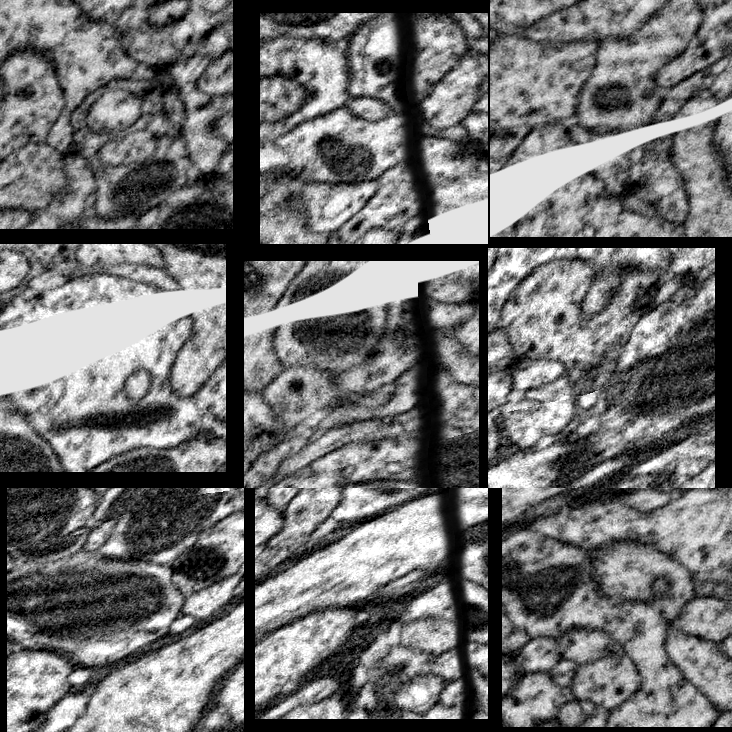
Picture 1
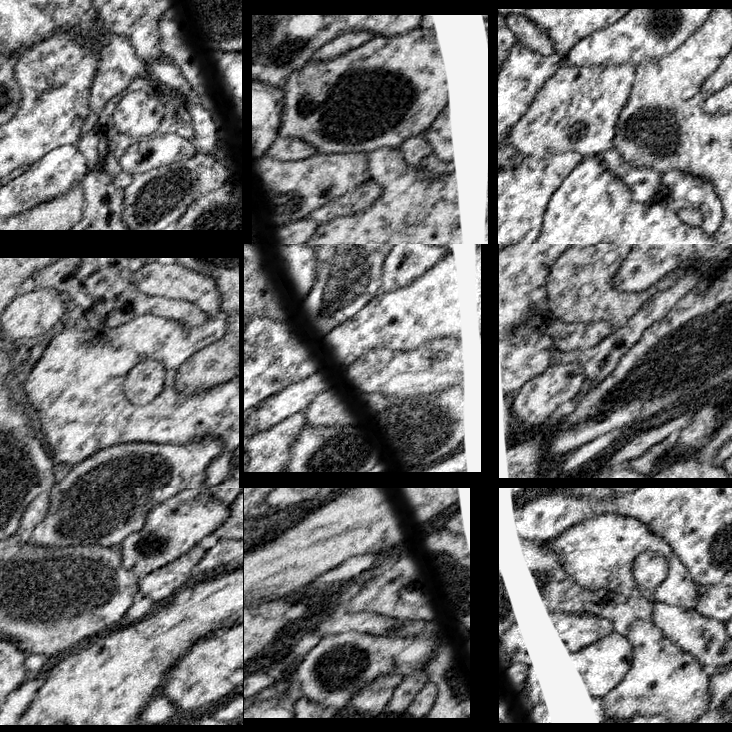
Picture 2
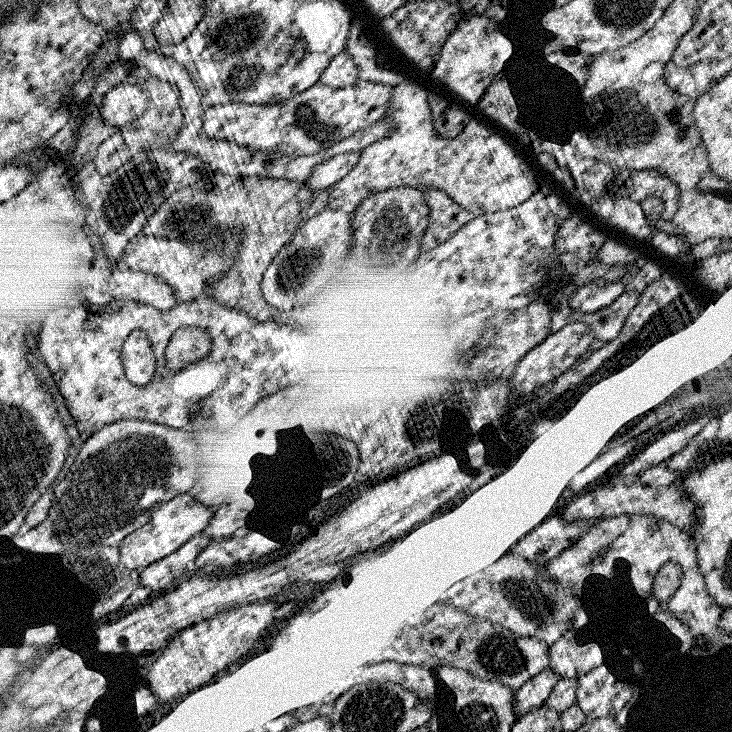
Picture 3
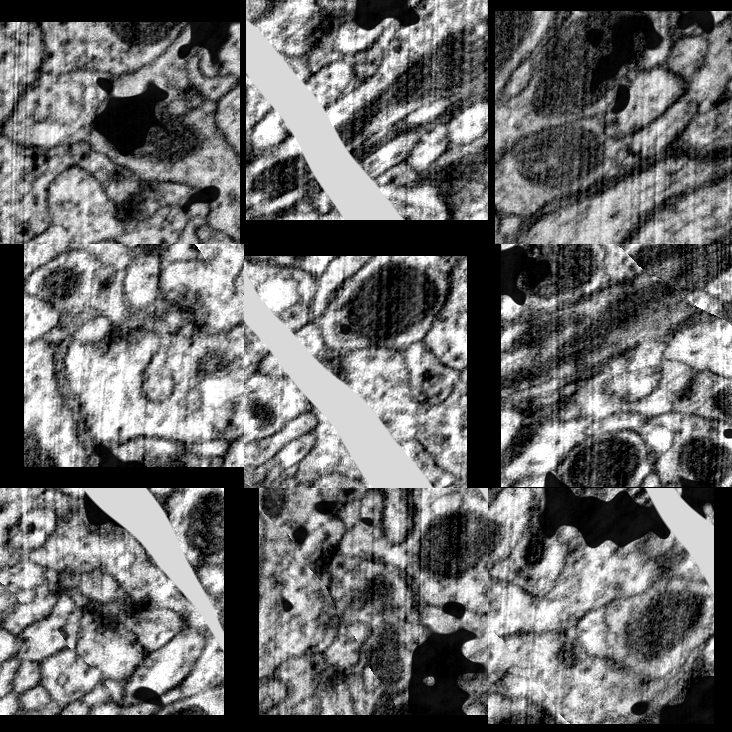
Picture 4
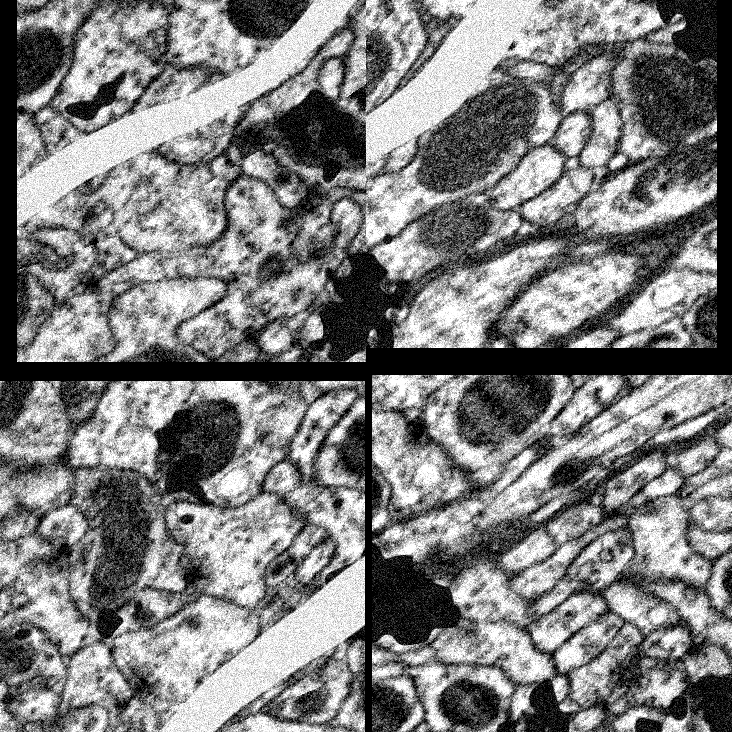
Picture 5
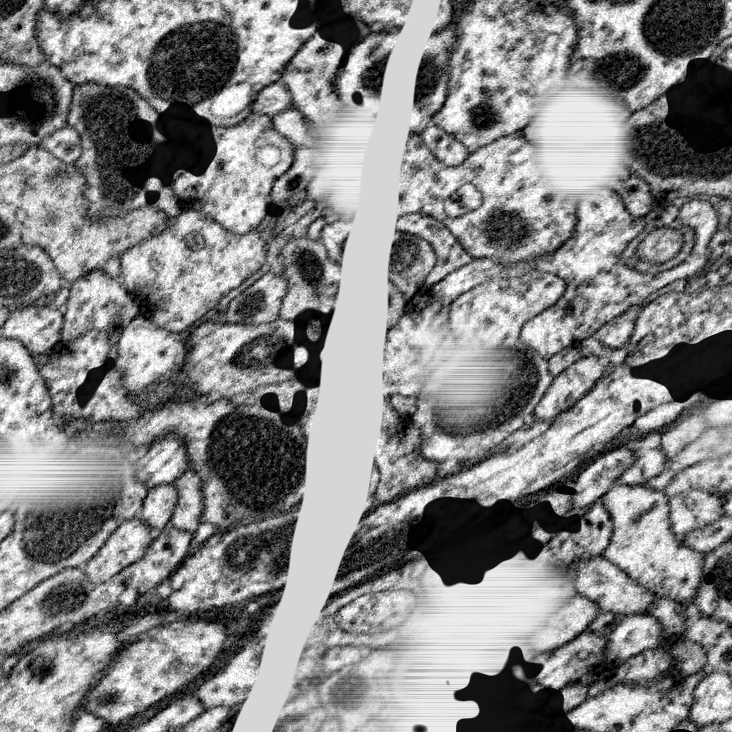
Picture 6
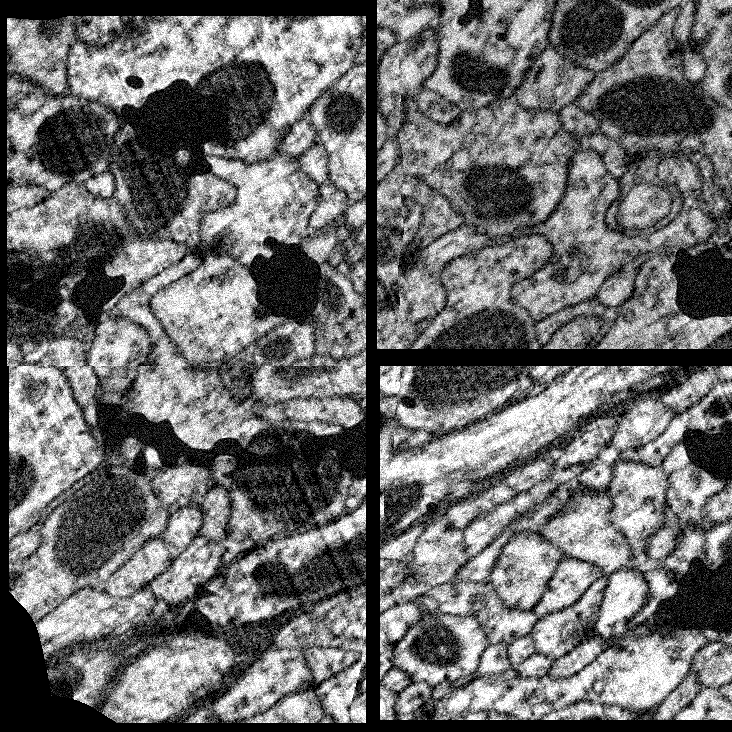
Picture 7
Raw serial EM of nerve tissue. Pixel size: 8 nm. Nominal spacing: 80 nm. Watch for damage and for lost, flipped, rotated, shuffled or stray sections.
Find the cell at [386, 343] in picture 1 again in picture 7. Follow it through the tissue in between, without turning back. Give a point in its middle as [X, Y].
[389, 254]

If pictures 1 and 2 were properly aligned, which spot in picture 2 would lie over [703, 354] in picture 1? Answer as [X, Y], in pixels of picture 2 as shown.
[716, 332]

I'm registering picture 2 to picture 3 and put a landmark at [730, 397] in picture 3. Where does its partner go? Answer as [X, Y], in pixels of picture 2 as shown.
[692, 400]

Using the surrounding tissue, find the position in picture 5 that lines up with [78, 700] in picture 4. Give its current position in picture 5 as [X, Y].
[613, 712]

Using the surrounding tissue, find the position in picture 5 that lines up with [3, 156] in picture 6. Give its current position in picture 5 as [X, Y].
[4, 538]

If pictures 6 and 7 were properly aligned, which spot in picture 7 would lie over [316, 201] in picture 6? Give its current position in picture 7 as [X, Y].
[346, 240]

